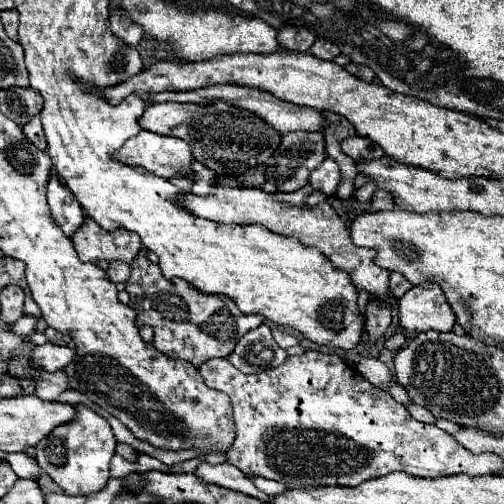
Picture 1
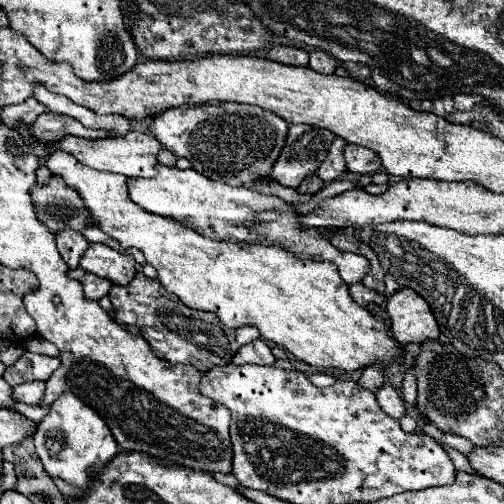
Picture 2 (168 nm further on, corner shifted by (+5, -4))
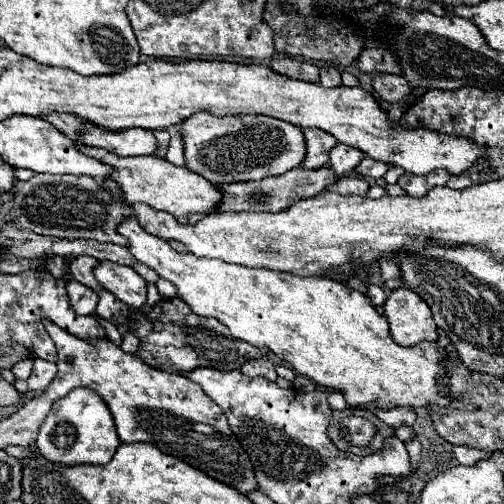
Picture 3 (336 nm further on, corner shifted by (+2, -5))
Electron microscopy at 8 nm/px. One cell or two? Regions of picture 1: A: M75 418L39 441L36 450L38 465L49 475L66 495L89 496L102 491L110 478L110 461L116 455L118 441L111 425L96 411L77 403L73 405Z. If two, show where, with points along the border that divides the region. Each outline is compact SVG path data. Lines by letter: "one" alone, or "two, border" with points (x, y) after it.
A: one

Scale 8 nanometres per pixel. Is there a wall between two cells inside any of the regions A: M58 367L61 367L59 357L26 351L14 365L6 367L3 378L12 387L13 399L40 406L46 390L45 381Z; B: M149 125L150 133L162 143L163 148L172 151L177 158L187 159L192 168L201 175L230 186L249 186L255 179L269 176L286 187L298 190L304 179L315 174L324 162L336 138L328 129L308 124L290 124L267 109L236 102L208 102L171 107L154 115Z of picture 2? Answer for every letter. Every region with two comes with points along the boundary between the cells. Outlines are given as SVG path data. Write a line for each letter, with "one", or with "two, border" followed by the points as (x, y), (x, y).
A: two, border (44, 381), (38, 379), (30, 380), (21, 382), (12, 388)
B: two, border (290, 124), (287, 128), (283, 147), (273, 162), (268, 173), (269, 175)

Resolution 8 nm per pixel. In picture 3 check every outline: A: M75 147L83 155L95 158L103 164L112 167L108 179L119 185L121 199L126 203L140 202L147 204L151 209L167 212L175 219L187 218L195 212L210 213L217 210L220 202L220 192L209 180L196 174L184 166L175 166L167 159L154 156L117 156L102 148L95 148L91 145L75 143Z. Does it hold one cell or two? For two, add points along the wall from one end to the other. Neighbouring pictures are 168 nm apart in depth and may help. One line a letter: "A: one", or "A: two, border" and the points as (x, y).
A: one

